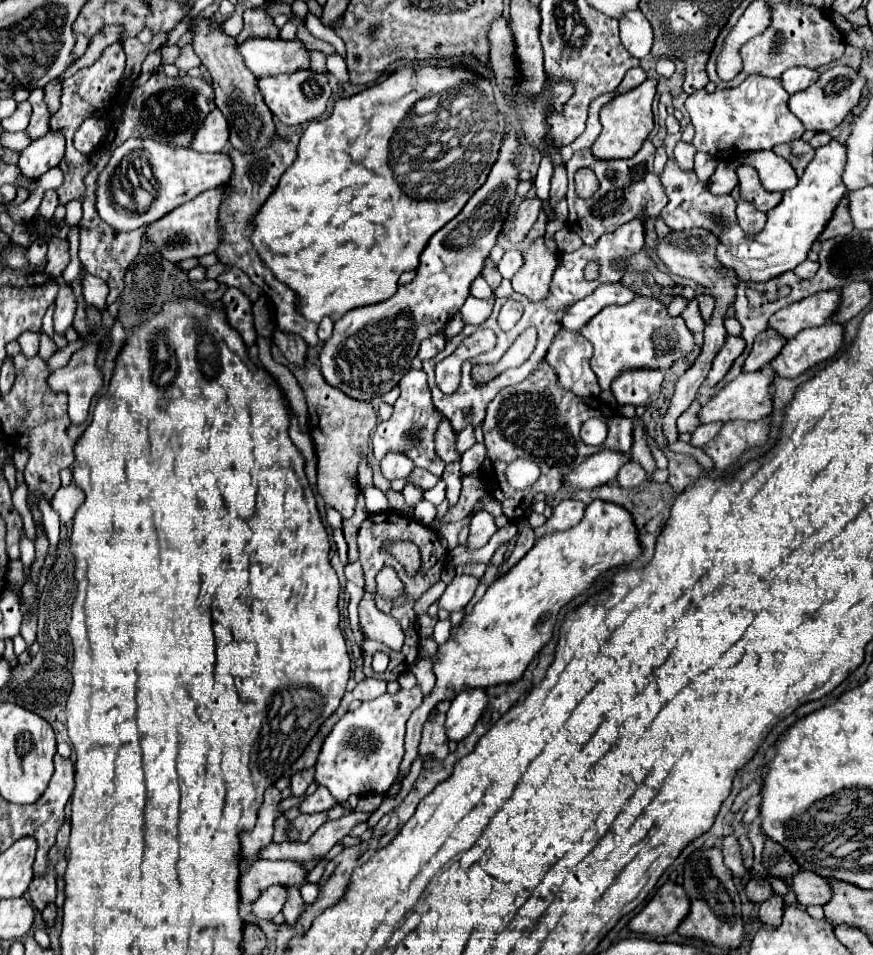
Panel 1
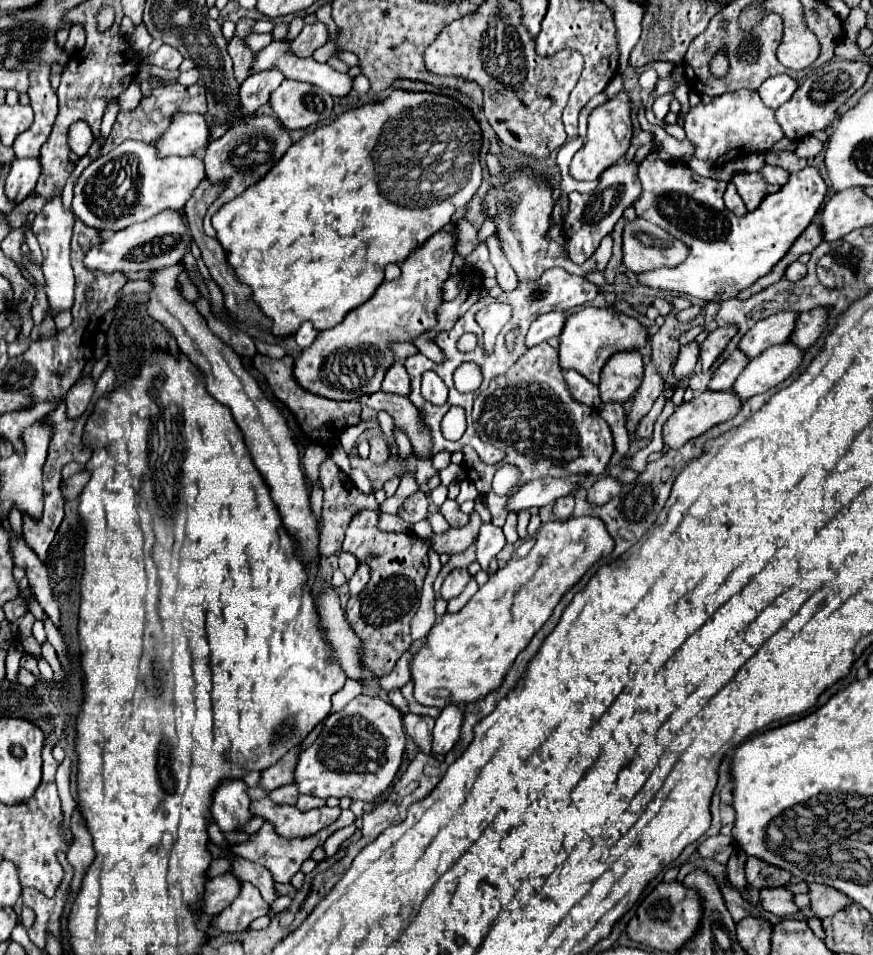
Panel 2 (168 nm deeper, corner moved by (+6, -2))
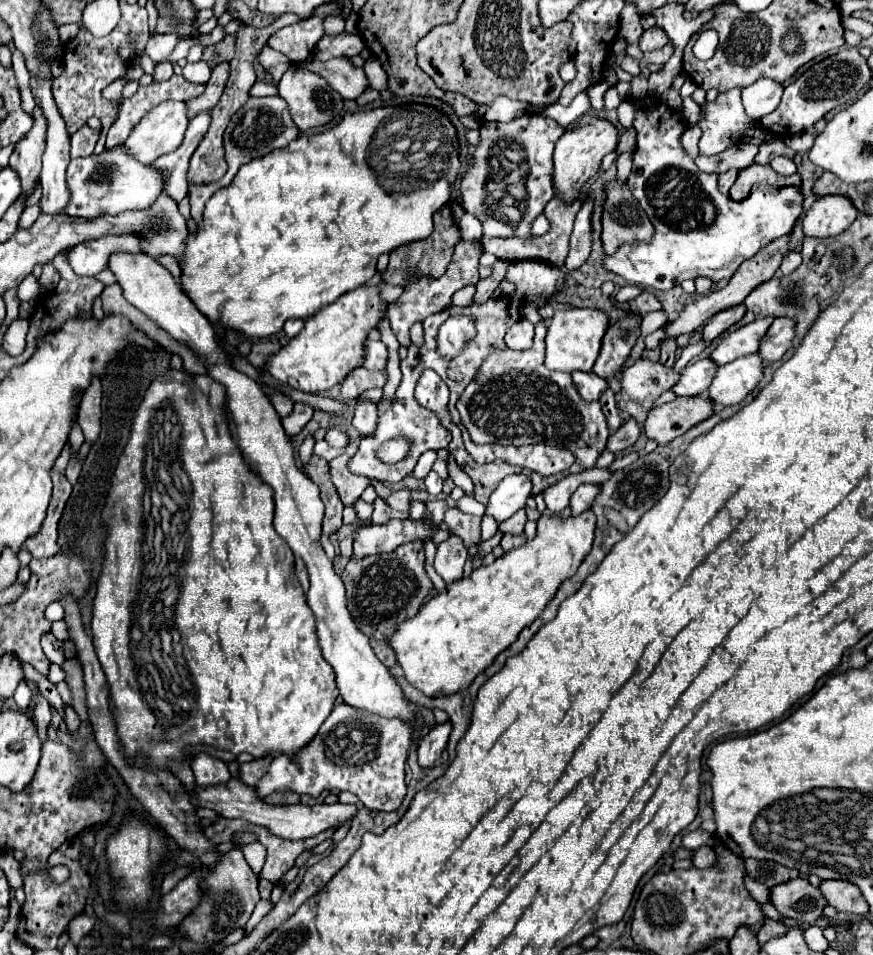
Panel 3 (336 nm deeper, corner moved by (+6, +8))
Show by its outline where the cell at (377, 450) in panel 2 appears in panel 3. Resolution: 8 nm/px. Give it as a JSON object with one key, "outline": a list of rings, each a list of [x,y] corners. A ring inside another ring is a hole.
{"outline":[[[357,398],[353,426],[361,436],[371,436],[371,432],[377,428],[377,406],[373,402],[361,402]]]}

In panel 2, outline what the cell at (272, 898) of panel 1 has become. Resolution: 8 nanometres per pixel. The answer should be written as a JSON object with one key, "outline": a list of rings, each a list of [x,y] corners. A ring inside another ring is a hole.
{"outline":[[[241,882],[239,896],[211,922],[213,928],[219,932],[235,934],[245,930],[255,918],[267,916],[269,914],[269,904],[261,898],[259,890],[251,882]]]}

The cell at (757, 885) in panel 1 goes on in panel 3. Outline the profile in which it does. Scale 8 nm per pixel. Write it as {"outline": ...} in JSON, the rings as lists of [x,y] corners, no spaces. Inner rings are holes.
{"outline":[[[795,878],[771,888],[769,902],[785,918],[793,918],[799,924],[813,924],[827,904],[821,890],[813,888],[807,880]]]}

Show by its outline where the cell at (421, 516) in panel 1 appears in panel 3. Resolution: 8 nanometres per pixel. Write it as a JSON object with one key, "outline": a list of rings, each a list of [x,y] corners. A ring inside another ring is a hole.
{"outline":[[[401,488],[401,490],[395,490],[389,498],[387,498],[387,504],[393,508],[393,510],[399,510],[399,512],[409,512],[409,506],[411,506],[411,498],[413,498],[413,492],[409,488]]]}

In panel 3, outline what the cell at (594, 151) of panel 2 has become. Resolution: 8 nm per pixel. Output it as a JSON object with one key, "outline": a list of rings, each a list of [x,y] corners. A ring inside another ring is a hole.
{"outline":[[[587,114],[579,120],[577,126],[567,128],[565,134],[557,140],[555,144],[555,154],[553,154],[553,186],[555,194],[561,196],[565,202],[571,202],[579,196],[581,186],[599,172],[599,164],[605,154],[613,152],[619,142],[619,130],[613,122],[607,118],[599,118],[595,114]]]}

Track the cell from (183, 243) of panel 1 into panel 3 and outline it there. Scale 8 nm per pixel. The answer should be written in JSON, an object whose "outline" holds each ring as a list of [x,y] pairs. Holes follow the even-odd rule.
{"outline":[[[125,232],[121,236],[103,236],[97,240],[87,240],[69,250],[69,260],[79,276],[95,276],[107,270],[109,256],[113,252],[141,252],[143,236]]]}

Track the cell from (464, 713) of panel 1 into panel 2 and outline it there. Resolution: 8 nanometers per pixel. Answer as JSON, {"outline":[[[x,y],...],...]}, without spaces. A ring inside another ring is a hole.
{"outline":[[[447,706],[443,708],[441,716],[435,722],[433,728],[433,746],[431,754],[447,754],[455,742],[459,740],[459,728],[463,722],[463,710],[459,706]]]}

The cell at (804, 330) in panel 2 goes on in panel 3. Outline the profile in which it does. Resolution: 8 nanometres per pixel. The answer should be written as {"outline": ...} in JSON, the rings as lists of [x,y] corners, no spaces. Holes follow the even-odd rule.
{"outline":[[[777,318],[769,332],[765,334],[765,338],[761,340],[761,348],[759,354],[763,356],[765,362],[777,362],[785,356],[787,350],[793,348],[793,320],[785,320],[785,318]]]}

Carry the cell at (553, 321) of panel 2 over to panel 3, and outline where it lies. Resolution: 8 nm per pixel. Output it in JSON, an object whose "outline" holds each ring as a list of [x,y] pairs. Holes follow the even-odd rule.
{"outline":[[[521,320],[509,328],[505,342],[511,350],[529,350],[533,348],[533,332],[535,326],[529,320]]]}

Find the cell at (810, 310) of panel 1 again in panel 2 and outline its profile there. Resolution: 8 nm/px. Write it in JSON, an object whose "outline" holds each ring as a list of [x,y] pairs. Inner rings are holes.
{"outline":[[[779,312],[757,322],[753,328],[747,330],[747,334],[741,338],[737,348],[751,360],[769,346],[785,344],[789,334],[793,332],[795,318],[797,318],[795,312]]]}

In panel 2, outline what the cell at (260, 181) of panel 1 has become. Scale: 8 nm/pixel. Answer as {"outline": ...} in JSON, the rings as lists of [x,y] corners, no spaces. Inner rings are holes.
{"outline":[[[253,114],[249,118],[245,118],[239,126],[231,128],[227,134],[223,134],[221,138],[209,142],[207,150],[205,150],[205,174],[211,178],[211,182],[221,182],[221,180],[229,180],[229,186],[223,190],[223,194],[209,206],[207,216],[203,220],[205,226],[205,234],[207,236],[215,236],[215,230],[211,226],[211,216],[229,200],[233,200],[235,196],[239,196],[241,192],[245,192],[253,182],[257,182],[263,174],[267,174],[277,160],[281,160],[281,156],[287,152],[287,148],[291,146],[291,138],[287,134],[287,130],[273,118],[267,114]]]}

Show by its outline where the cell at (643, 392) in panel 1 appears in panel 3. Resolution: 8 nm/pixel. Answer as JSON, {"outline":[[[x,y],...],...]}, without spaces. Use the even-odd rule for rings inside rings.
{"outline":[[[623,318],[615,324],[611,324],[611,328],[605,334],[599,358],[593,366],[595,374],[601,378],[613,378],[615,374],[619,374],[627,362],[627,358],[631,356],[631,350],[635,346],[639,338],[639,318]]]}

